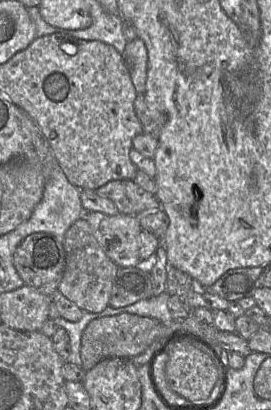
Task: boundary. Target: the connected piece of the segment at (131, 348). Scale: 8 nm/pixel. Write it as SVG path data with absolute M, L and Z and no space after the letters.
M190 312L190 315L181 321L163 324L157 319L142 317L136 314L122 313L115 316L105 316L93 319L86 326L81 337L82 368L88 371L100 361L107 358L130 358L144 352L149 346L169 338L178 333L196 334L205 339L216 342L219 330L214 325L199 322Z

